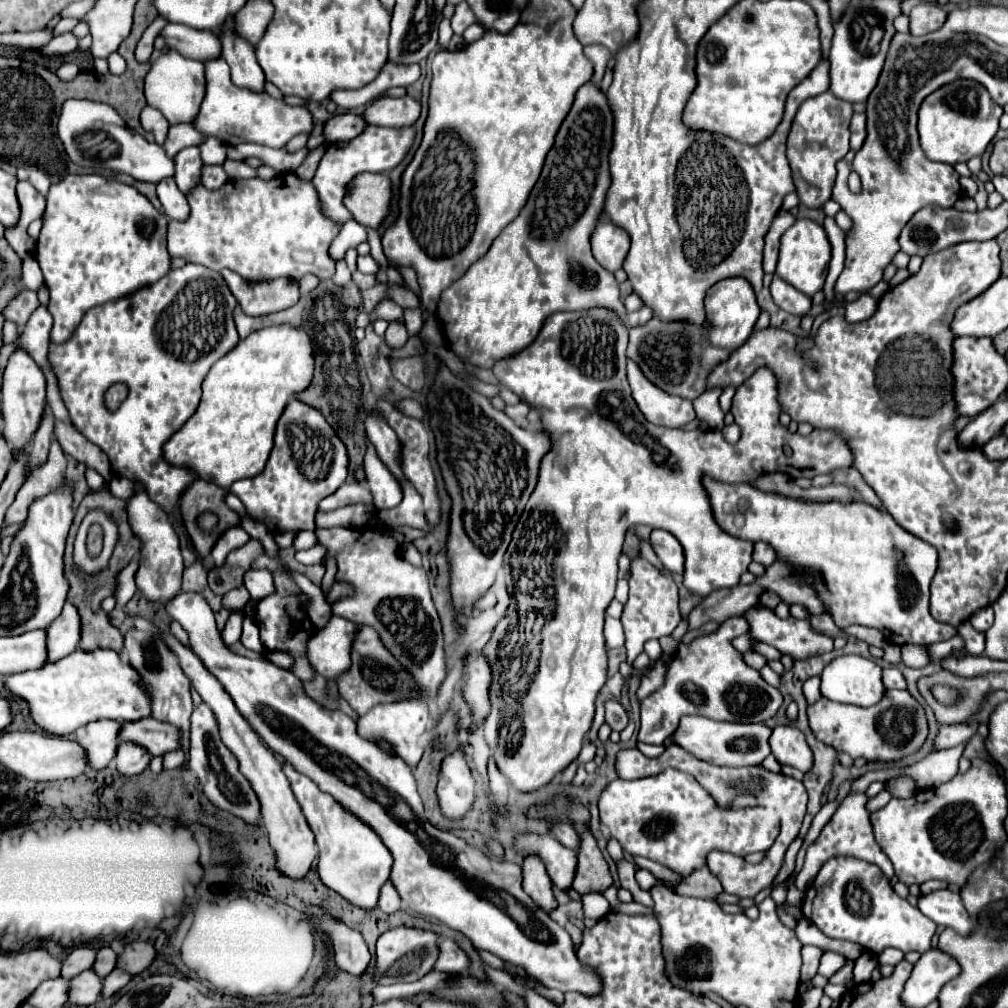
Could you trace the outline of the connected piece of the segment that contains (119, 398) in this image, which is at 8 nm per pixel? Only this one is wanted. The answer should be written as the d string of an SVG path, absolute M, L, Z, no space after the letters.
M115 384L115 386L111 386L111 388L107 390L107 394L105 394L107 406L109 406L111 410L117 408L117 406L127 398L127 392L129 392L129 388L127 388L125 384Z

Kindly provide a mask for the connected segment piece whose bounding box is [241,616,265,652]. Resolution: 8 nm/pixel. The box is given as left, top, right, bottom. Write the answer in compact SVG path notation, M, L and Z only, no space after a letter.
M245 618L243 622L243 634L241 634L241 644L253 652L263 652L265 648L261 648L261 642L259 642L259 630L257 630L257 624L253 622L253 618Z

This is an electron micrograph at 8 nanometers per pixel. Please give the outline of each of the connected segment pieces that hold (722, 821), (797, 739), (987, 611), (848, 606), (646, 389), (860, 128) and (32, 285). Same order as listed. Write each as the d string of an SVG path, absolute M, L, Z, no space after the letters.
M665 770L641 780L615 778L599 798L601 824L631 856L645 856L677 874L703 866L707 852L717 848L737 856L765 852L779 834L779 818L773 808L719 808L685 772Z
M789 724L775 726L773 734L769 738L769 746L771 746L773 756L781 764L795 766L801 772L809 770L809 762L813 762L813 758L809 754L809 746L805 742L805 736L795 726L789 726Z
M991 606L981 608L979 611L975 612L970 620L974 620L974 626L977 630L982 630L986 632L994 622L994 611Z
M705 478L705 488L709 490L717 524L725 532L751 542L763 540L775 548L779 560L789 562L797 570L813 570L815 578L821 578L817 580L819 598L823 600L825 612L833 618L833 622L863 622L861 626L877 628L883 632L887 642L899 646L933 644L949 640L957 634L957 628L941 624L929 614L929 584L937 572L937 550L903 530L891 514L881 512L865 502L853 502L849 506L843 506L841 502L809 504L791 498L779 498L779 494L765 494L749 484L729 486L711 478Z
M635 362L627 364L627 376L633 390L633 400L651 424L665 428L683 428L695 418L695 410L689 400L657 390L657 386L653 386L641 374Z
M865 112L853 114L851 120L851 150L859 150L865 142Z
M35 258L23 260L23 284L27 290L33 290L33 292L37 292L43 286L43 274Z

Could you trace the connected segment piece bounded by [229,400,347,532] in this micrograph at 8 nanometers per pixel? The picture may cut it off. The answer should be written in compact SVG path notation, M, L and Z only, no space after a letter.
M291 400L289 408L285 408L275 434L275 448L271 450L271 456L267 460L267 466L261 474L251 478L251 486L247 486L247 480L237 480L231 484L229 492L233 492L247 508L247 512L267 524L271 532L277 530L315 530L315 512L319 508L319 502L327 496L331 496L347 478L347 458L345 458L345 446L341 446L341 440L337 434L333 434L333 428L313 410L311 406L305 406L299 400Z

